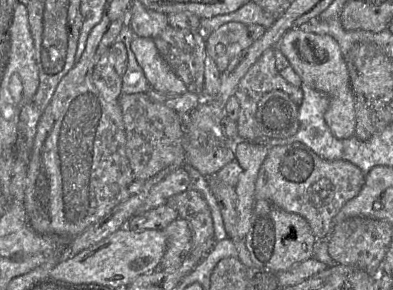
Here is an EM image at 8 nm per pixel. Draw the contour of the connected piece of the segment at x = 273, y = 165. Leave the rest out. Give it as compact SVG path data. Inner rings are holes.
M303 143L269 147L255 183L254 199L265 199L276 207L302 216L317 240L323 240L334 228L333 219L349 200L358 195L365 174L345 160L320 158Z

